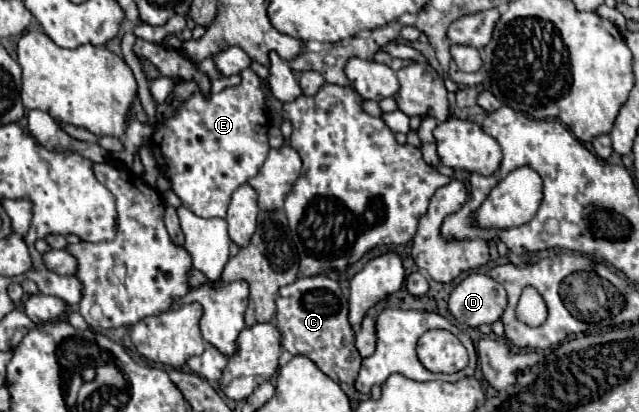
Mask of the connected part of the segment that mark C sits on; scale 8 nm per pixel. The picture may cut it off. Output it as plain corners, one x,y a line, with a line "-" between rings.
327,276
297,278
293,284
283,286
277,294
277,330
281,332
281,348
289,354
309,356
315,366
331,380
355,384
361,370
361,356
355,348
355,332
349,324
349,302
341,294
339,284

